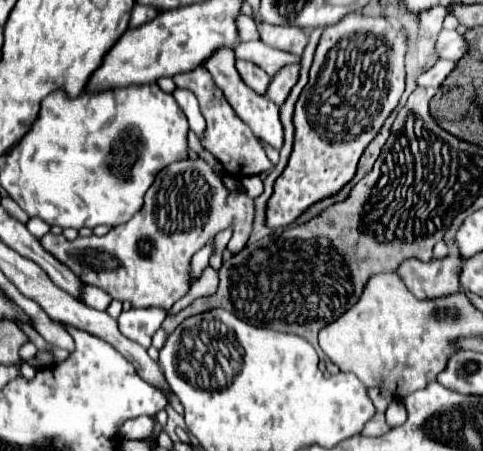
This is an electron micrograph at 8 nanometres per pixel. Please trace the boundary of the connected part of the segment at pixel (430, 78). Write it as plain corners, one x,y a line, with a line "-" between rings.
442,60
442,62
436,62
430,70
426,70
424,74
420,74
416,78
416,86
434,86
434,88
438,88
442,84
442,80
450,74
452,68
454,68
454,61

